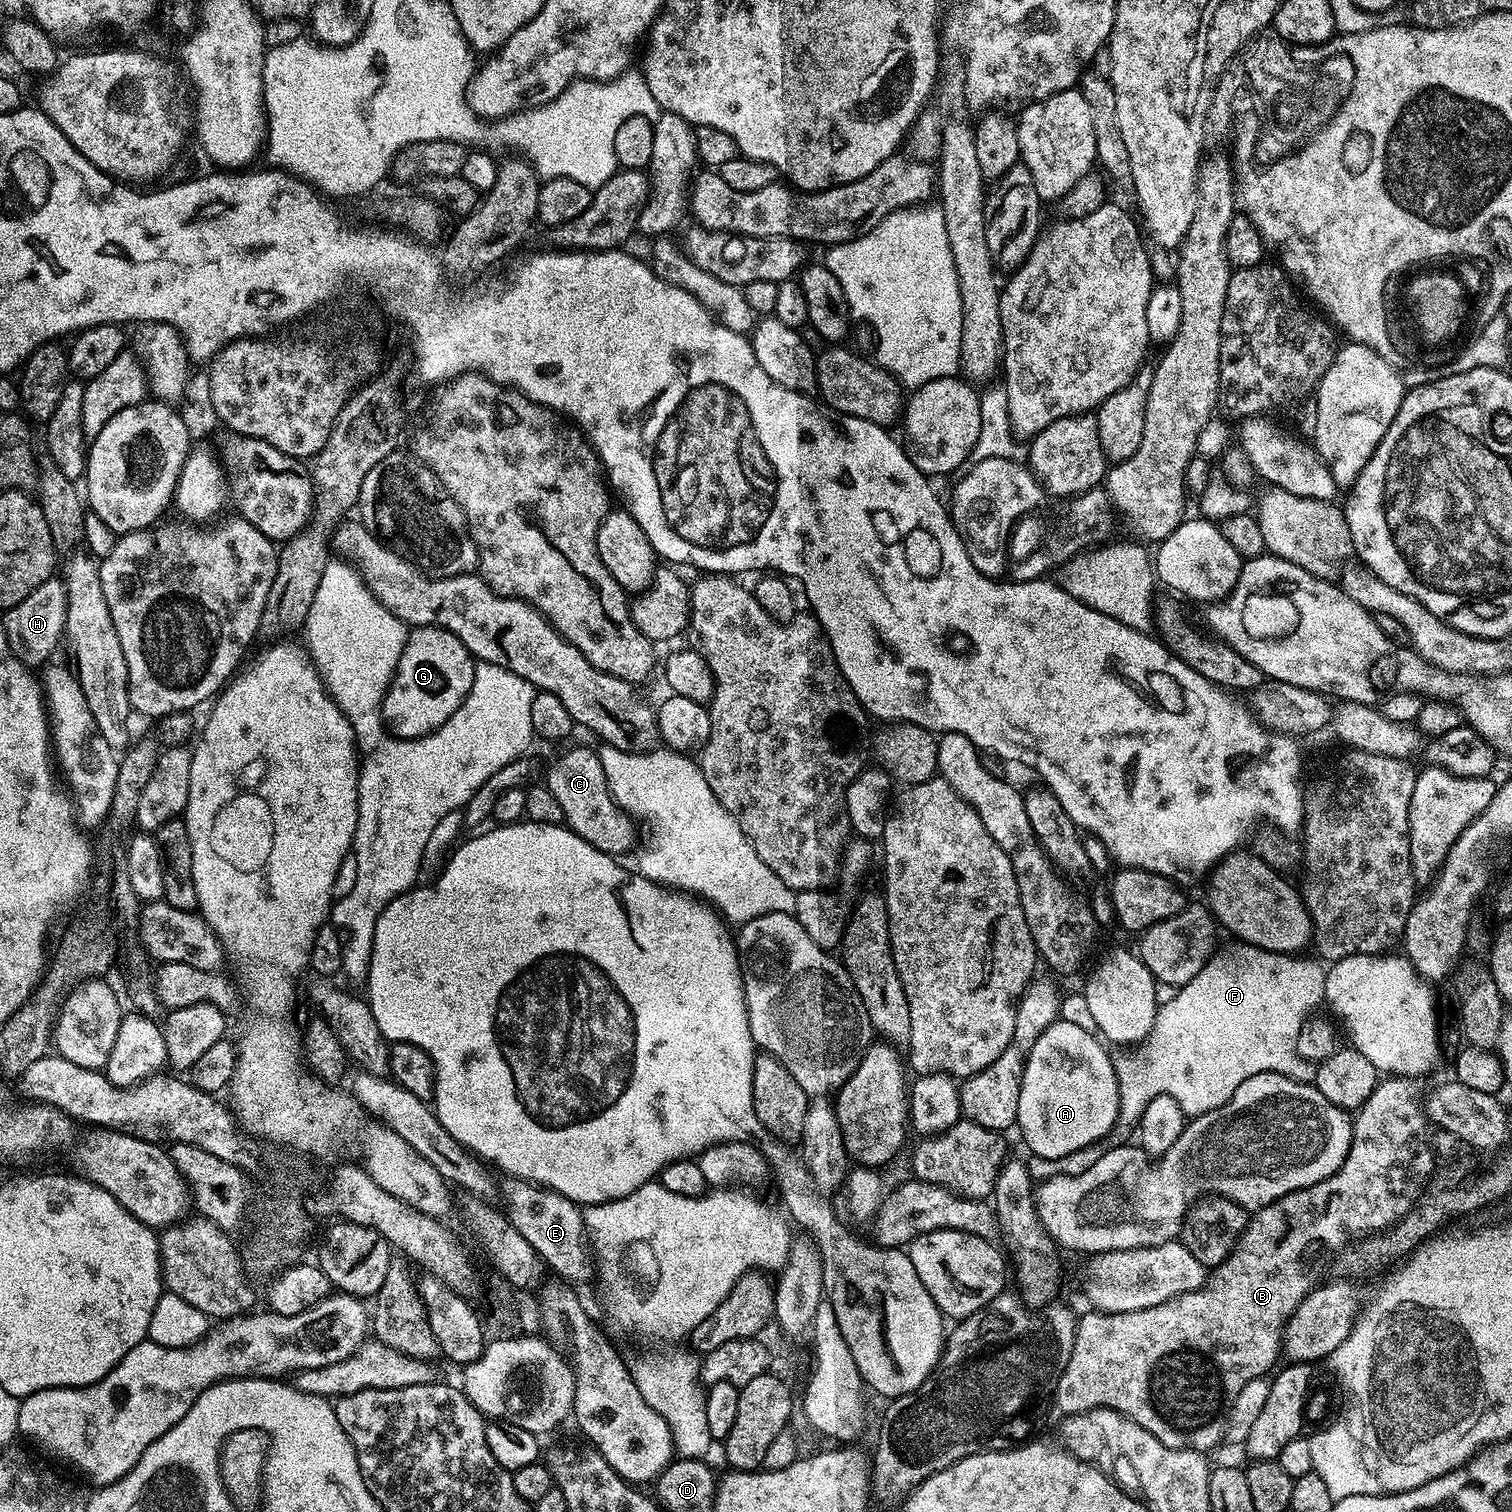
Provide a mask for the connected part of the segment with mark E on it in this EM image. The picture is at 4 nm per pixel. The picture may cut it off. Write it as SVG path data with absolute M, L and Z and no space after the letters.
M517 1178L505 1179L505 1184L499 1185L498 1192L504 1195L502 1211L508 1220L534 1246L545 1265L548 1264L557 1272L559 1279L564 1282L584 1280L594 1270L590 1261L590 1252L586 1247L584 1217L581 1209L570 1198L558 1194L553 1188L545 1188L530 1180Z

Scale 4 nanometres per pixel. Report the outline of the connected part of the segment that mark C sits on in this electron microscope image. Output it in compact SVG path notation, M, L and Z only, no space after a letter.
M572 748L564 752L548 768L546 783L550 794L562 805L564 824L578 834L590 846L602 850L608 856L623 857L623 852L632 848L636 840L633 817L620 807L608 789L608 779L602 770L599 751L588 748Z

